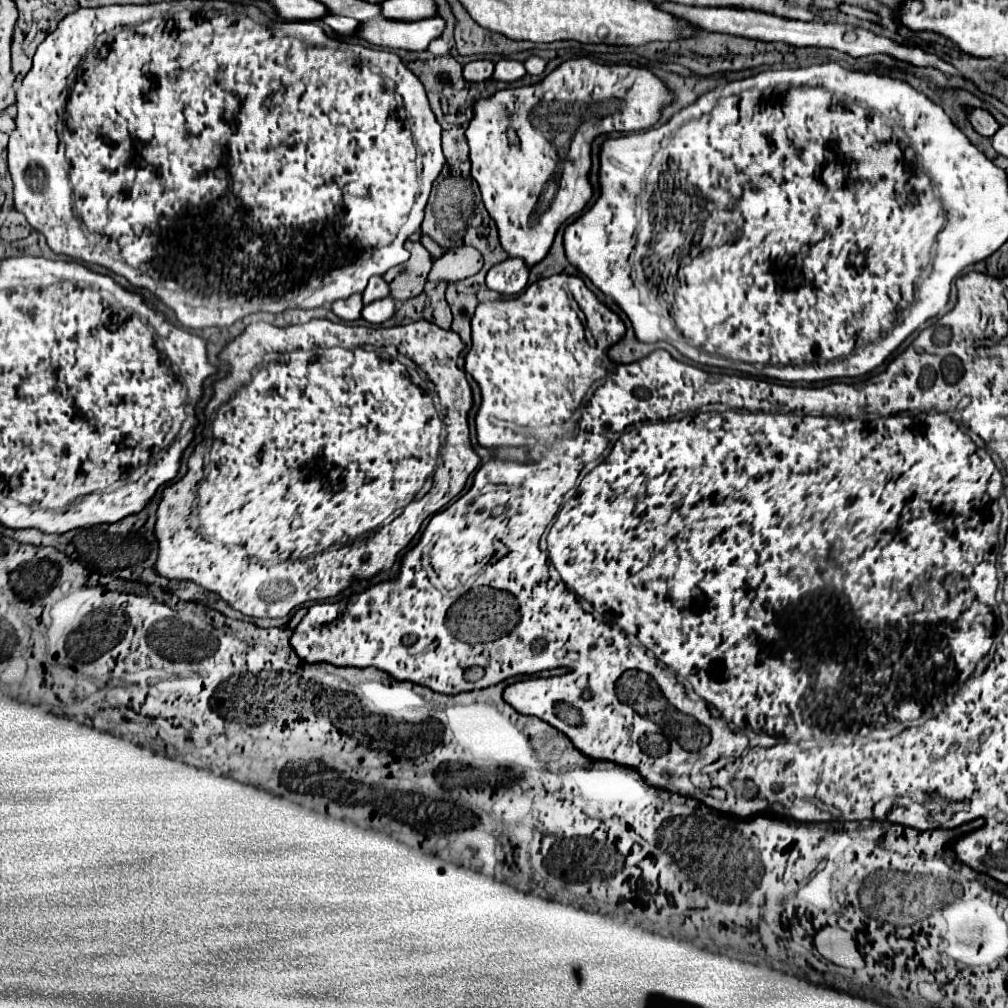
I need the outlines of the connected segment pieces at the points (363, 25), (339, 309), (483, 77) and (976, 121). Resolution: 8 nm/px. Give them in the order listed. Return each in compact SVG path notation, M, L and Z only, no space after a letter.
M374 16L358 24L358 38L380 48L398 48L398 50L426 50L428 44L438 38L444 30L444 20L440 16L400 22L384 16Z
M354 294L354 296L348 296L344 300L338 300L332 304L332 312L346 320L346 322L352 322L352 320L358 320L360 318L360 312L362 312L362 294Z
M474 60L464 64L464 78L468 82L486 82L492 78L494 64L490 60Z
M980 108L970 110L970 112L968 112L968 120L970 120L970 124L974 126L974 130L976 130L978 134L986 136L986 138L994 136L994 132L1000 128L1000 124L994 120L994 116L992 116L990 112L986 112L986 110L980 110Z

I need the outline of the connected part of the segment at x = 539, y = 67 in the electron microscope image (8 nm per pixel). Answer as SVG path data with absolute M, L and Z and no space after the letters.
M530 56L530 58L524 62L524 66L526 66L528 74L540 76L540 74L544 72L544 68L546 68L546 60L542 60L542 58L538 58L538 56Z

